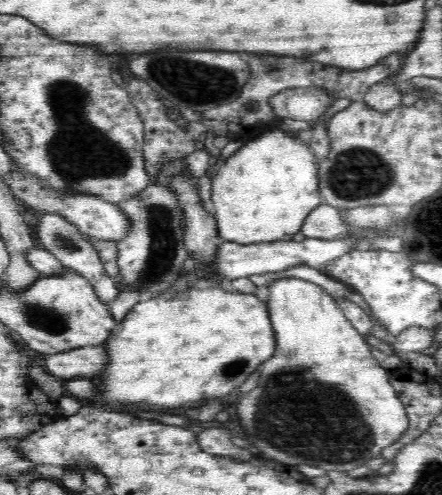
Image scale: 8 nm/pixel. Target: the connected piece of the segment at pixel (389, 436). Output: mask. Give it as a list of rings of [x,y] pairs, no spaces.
[[[278,278],[262,289],[261,296],[268,305],[268,316],[276,335],[276,350],[274,356],[262,362],[259,365],[259,383],[254,390],[245,393],[242,400],[236,405],[238,418],[244,428],[246,438],[250,444],[254,444],[266,458],[278,460],[278,462],[286,462],[286,464],[307,464],[308,466],[317,466],[329,471],[350,472],[362,464],[366,464],[372,458],[380,457],[381,450],[397,442],[398,438],[404,434],[409,427],[407,412],[402,401],[398,398],[397,392],[390,385],[390,371],[381,367],[374,356],[368,341],[364,339],[364,335],[360,335],[354,326],[344,317],[341,303],[338,299],[326,294],[321,286],[300,280],[299,278]]]

